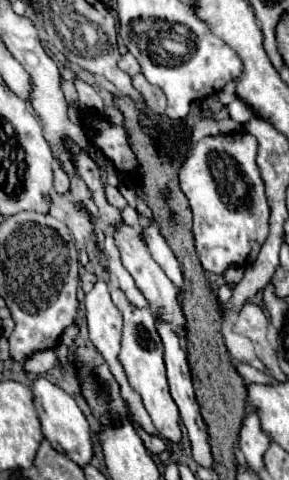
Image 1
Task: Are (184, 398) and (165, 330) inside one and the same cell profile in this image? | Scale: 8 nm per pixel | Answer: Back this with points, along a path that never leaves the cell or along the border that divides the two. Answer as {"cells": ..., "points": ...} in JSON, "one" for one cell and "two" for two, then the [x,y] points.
{"cells":"one","points":[[169,364]]}

